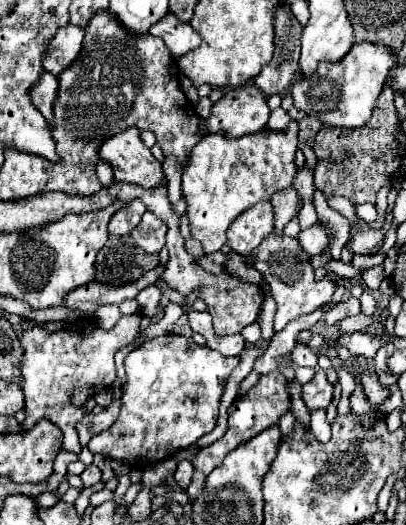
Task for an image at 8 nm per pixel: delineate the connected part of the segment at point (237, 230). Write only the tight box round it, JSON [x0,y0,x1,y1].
[227,205,273,255]

